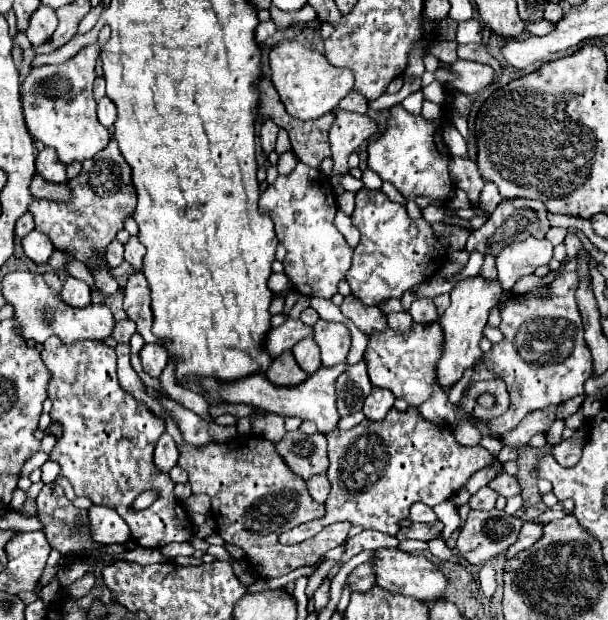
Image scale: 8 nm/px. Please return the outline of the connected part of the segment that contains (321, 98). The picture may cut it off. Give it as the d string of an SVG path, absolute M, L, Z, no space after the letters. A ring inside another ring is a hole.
M279 42L271 54L271 80L287 108L287 112L301 120L317 120L323 114L333 112L339 102L353 90L353 74L347 68L337 68L315 50L301 46L299 42Z

